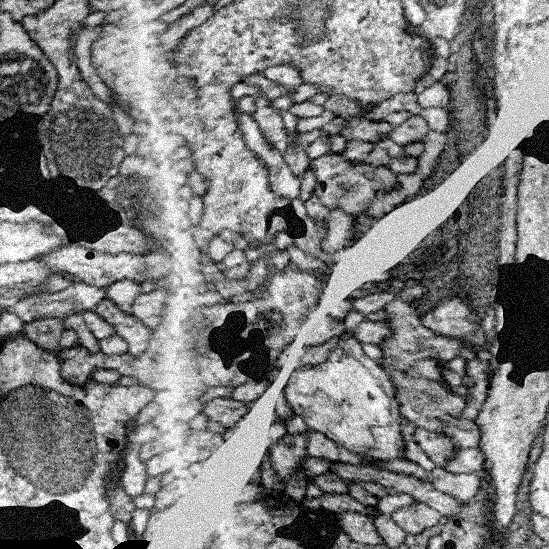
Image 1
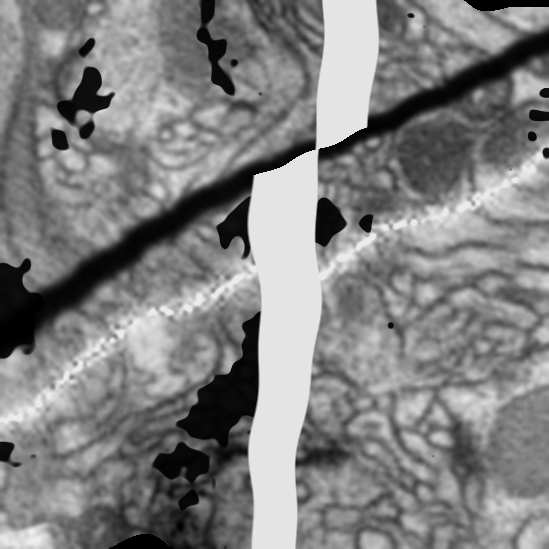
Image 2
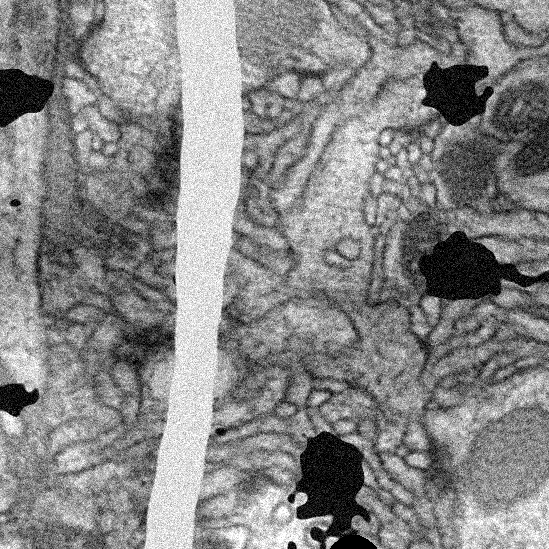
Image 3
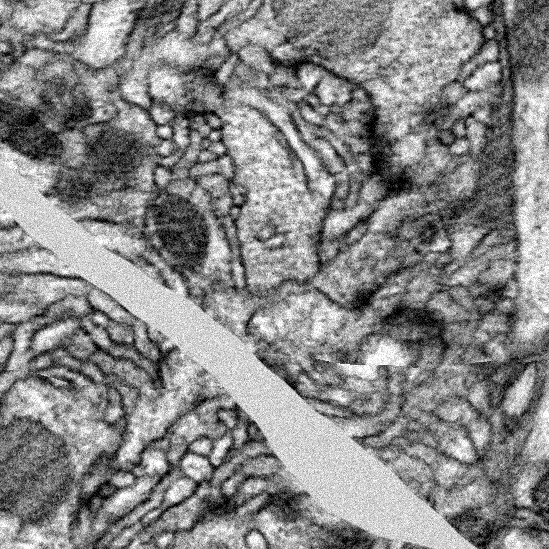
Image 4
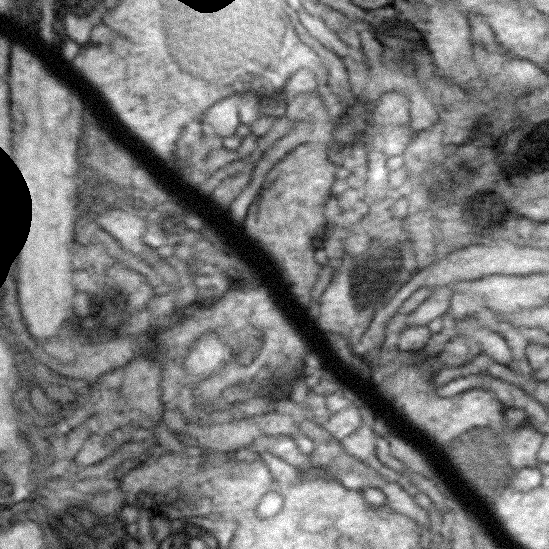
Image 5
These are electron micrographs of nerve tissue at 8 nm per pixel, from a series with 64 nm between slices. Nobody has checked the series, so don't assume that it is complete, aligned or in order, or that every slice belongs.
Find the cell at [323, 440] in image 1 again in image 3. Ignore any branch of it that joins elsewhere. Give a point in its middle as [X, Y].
[276, 425]

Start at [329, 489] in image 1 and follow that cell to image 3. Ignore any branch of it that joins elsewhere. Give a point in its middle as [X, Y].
[281, 460]

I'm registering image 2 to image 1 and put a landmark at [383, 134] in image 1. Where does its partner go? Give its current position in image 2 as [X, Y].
[96, 167]

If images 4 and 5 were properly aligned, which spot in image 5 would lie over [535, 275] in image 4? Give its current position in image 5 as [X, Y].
[56, 289]

